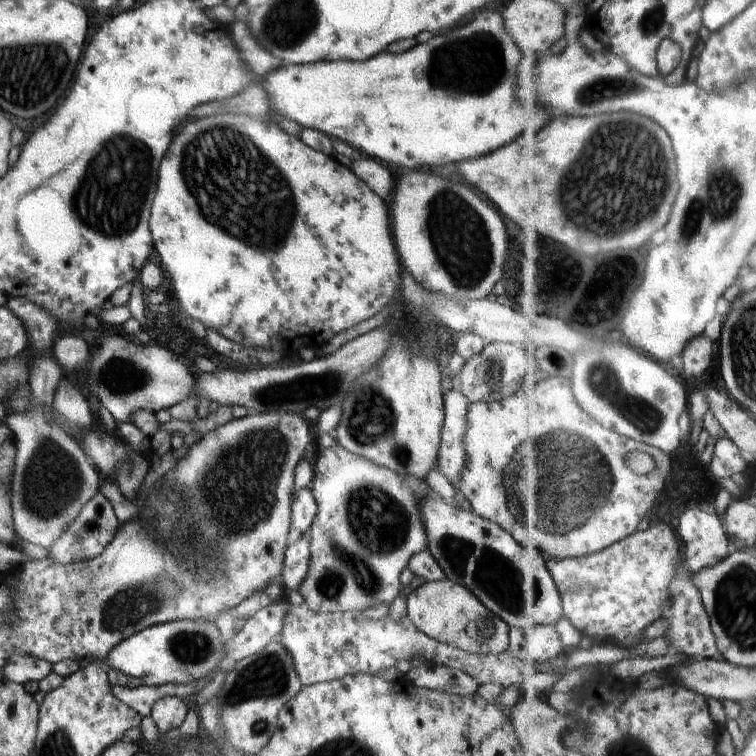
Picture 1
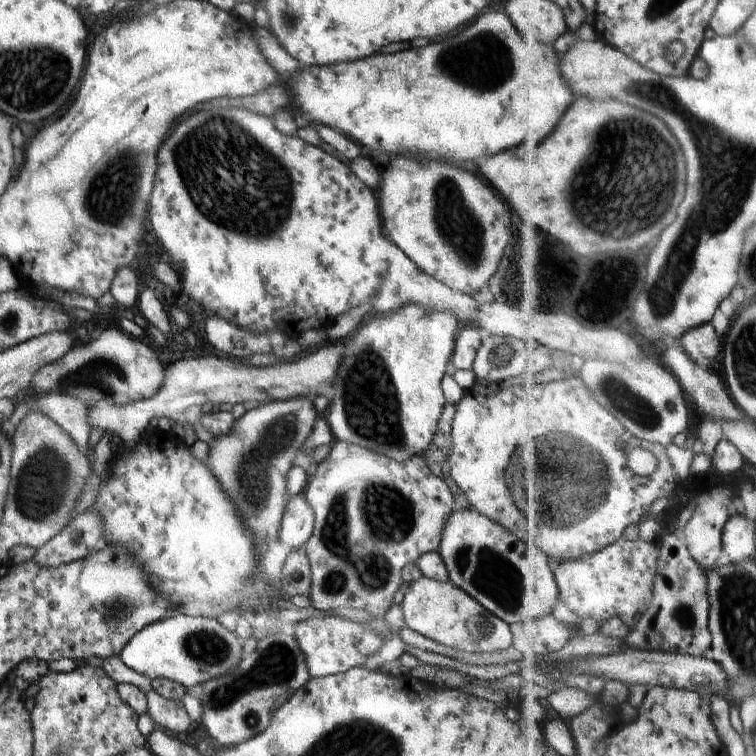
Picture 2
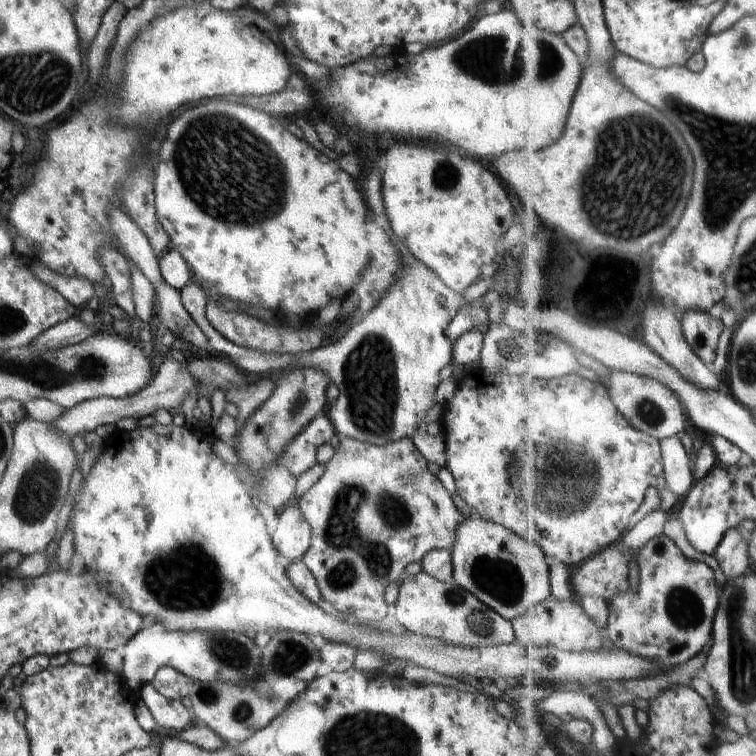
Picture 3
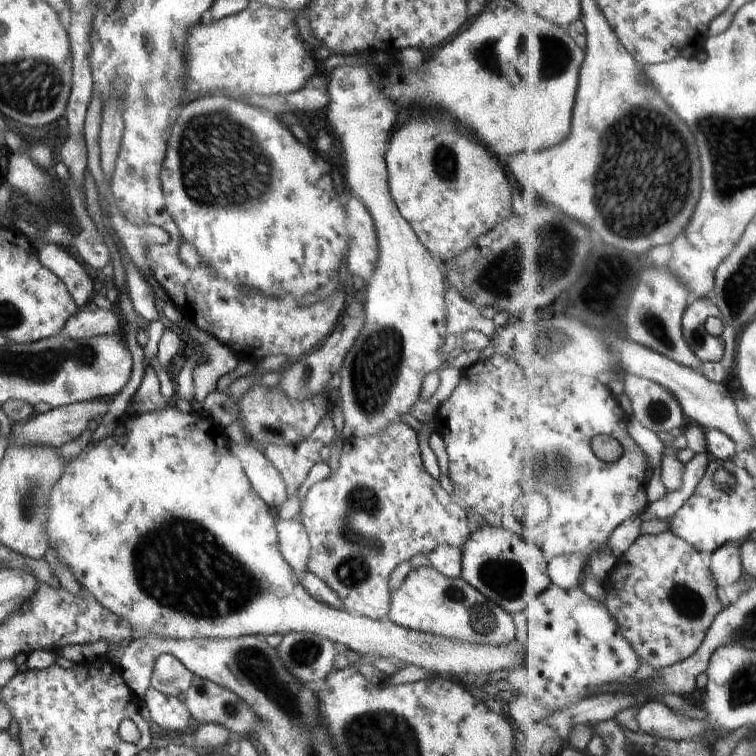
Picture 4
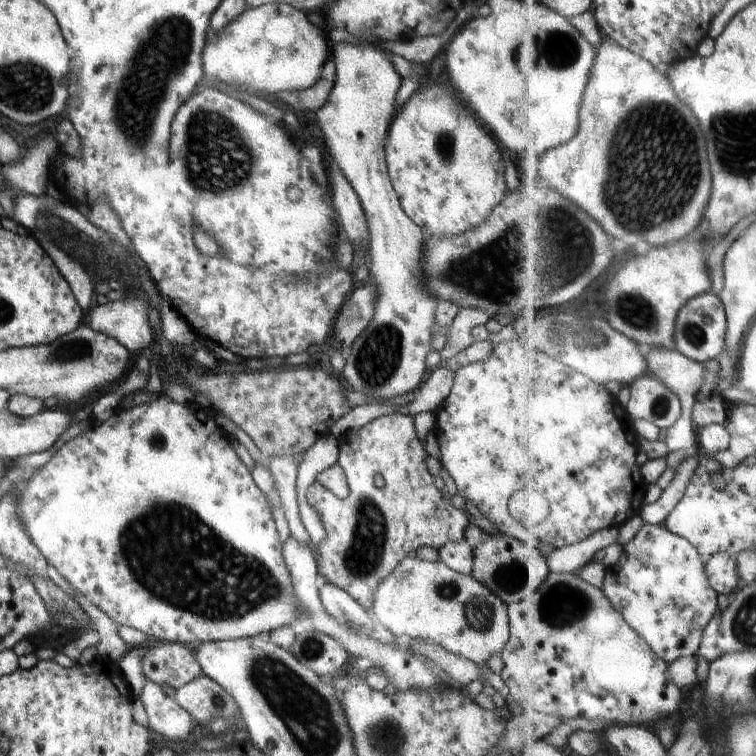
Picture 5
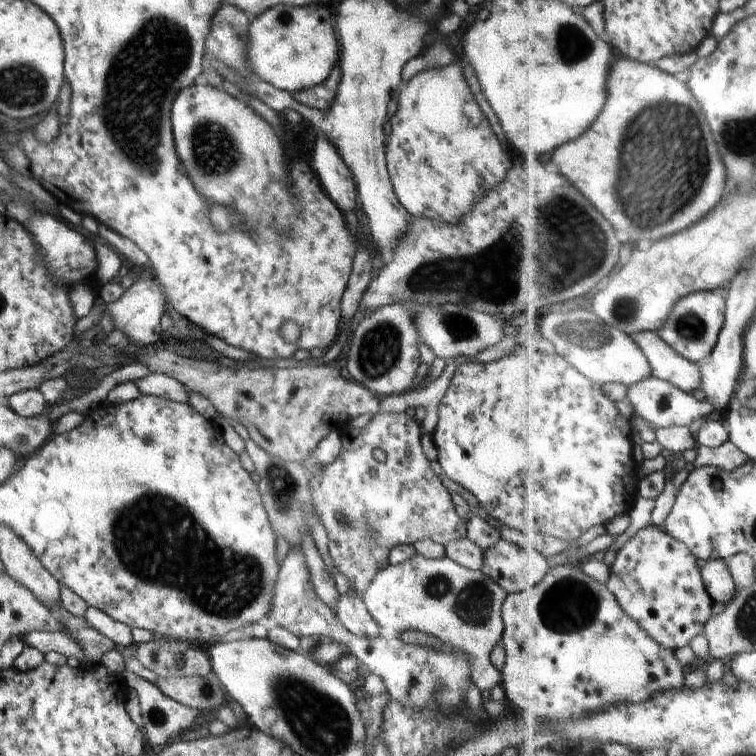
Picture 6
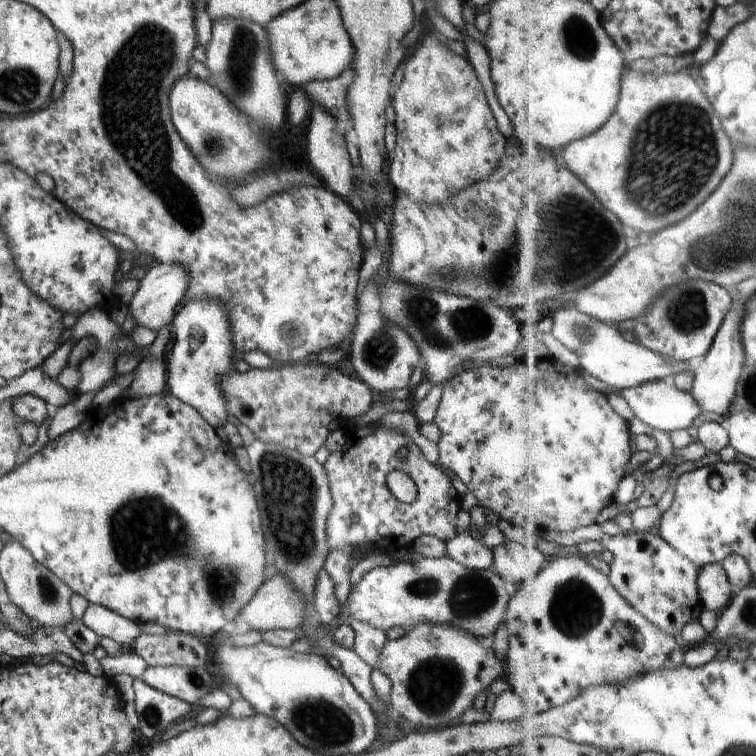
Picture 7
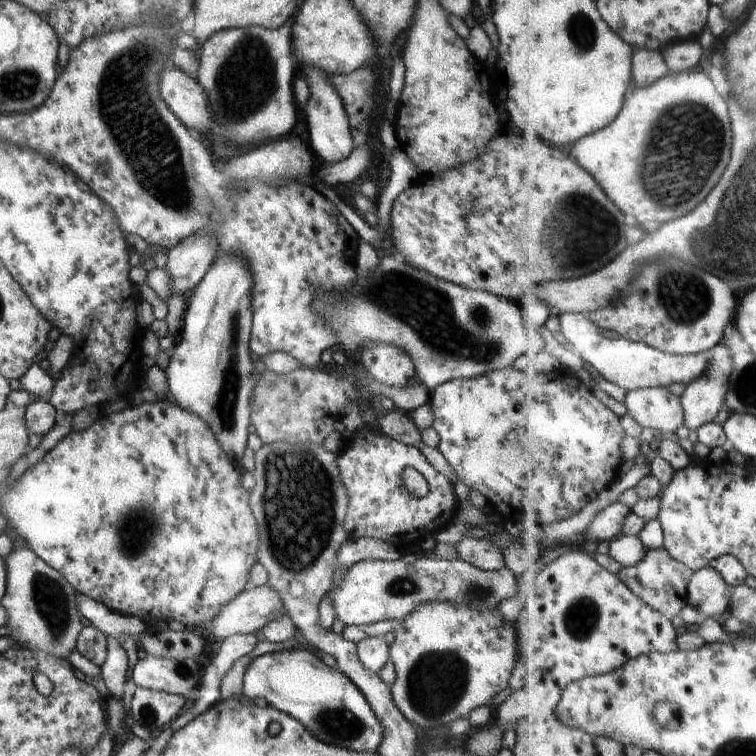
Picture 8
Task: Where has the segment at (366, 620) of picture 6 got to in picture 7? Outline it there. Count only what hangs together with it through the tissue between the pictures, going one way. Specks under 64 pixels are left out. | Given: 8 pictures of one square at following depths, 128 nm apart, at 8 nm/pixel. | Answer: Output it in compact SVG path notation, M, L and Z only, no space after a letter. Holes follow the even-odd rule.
M348 619L347 622L355 633L353 650L357 656L360 656L374 670L378 665L383 647L388 641L385 632L366 622L359 622L353 619Z

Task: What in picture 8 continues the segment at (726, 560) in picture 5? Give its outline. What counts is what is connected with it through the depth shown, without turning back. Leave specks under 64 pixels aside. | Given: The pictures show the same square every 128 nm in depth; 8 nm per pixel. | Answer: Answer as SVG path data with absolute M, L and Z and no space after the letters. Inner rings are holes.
M712 566L696 571L689 585L689 605L708 618L723 620L732 611L732 589Z

